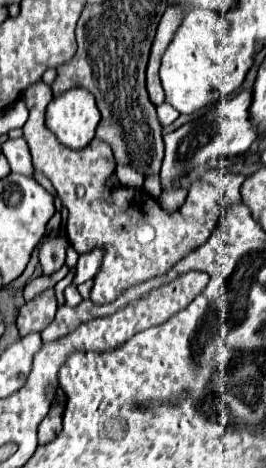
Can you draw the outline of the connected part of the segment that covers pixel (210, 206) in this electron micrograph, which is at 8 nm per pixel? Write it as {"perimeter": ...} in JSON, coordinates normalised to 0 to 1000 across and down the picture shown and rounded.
{"perimeter":[[[143,173],[90,194],[83,212],[113,237],[113,250],[90,263],[83,280],[120,327],[128,361],[195,387],[233,438],[263,451],[248,502],[271,528],[293,541],[323,541],[353,528],[398,532],[383,571],[353,592],[353,613],[338,626],[338,639],[361,652],[398,652],[436,639],[451,622],[474,622],[481,613],[504,613],[541,596],[571,596],[639,579],[692,545],[752,528],[797,502],[812,476],[827,476],[827,468],[842,464],[850,442],[910,434],[902,400],[925,378],[827,361],[782,365],[774,374],[759,374],[759,382],[722,391],[699,434],[654,455],[617,451],[586,434],[586,425],[571,425],[534,404],[459,400],[421,412],[391,408],[391,391],[436,357],[414,314],[376,297],[346,297],[346,306],[308,323],[241,314],[165,267],[165,241],[195,207],[195,186],[165,173]]]}

